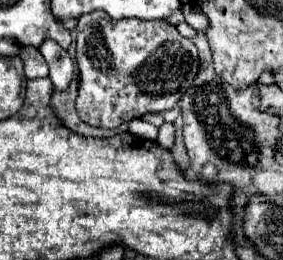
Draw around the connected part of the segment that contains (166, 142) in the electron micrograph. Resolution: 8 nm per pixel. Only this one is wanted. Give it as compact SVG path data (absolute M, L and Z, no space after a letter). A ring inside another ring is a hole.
M162 124L162 126L160 126L156 144L158 144L160 148L166 148L166 150L172 148L172 144L174 144L174 126L172 126L172 124Z

